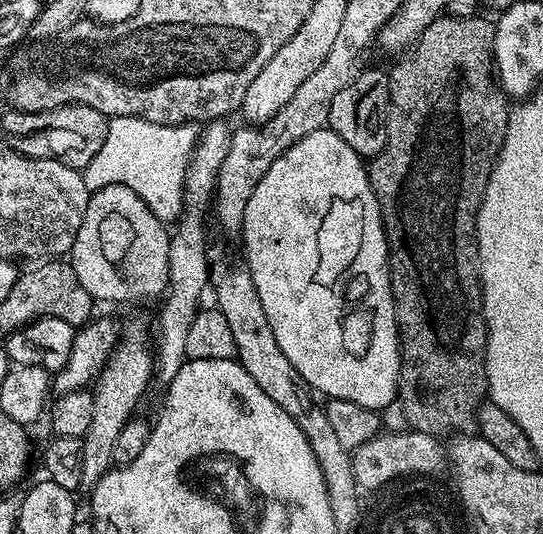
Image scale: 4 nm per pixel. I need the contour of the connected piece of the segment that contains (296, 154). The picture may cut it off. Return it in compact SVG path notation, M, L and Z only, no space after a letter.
M317 129L312 135L304 135L256 183L256 191L252 191L252 199L248 199L248 207L244 210L244 223L240 240L246 244L244 264L250 270L252 283L256 283L256 291L260 295L260 303L264 303L264 315L268 315L268 323L272 327L272 335L276 335L276 343L280 343L280 351L288 355L288 363L304 375L311 389L319 394L326 393L327 398L348 399L348 403L360 403L360 407L368 407L375 411L383 411L395 404L398 396L398 372L402 366L402 350L398 348L398 324L394 314L394 296L390 290L390 248L386 242L384 223L380 215L380 207L376 195L370 186L370 175L363 158L359 157L340 135L331 129Z

